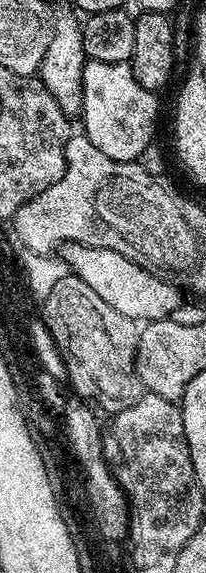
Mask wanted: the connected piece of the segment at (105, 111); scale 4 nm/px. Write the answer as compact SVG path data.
M89 60L83 65L82 133L93 140L93 145L105 152L109 160L134 162L157 138L155 125L159 122L159 102L155 98L158 98L156 91L137 84L130 62L105 64L101 60Z

